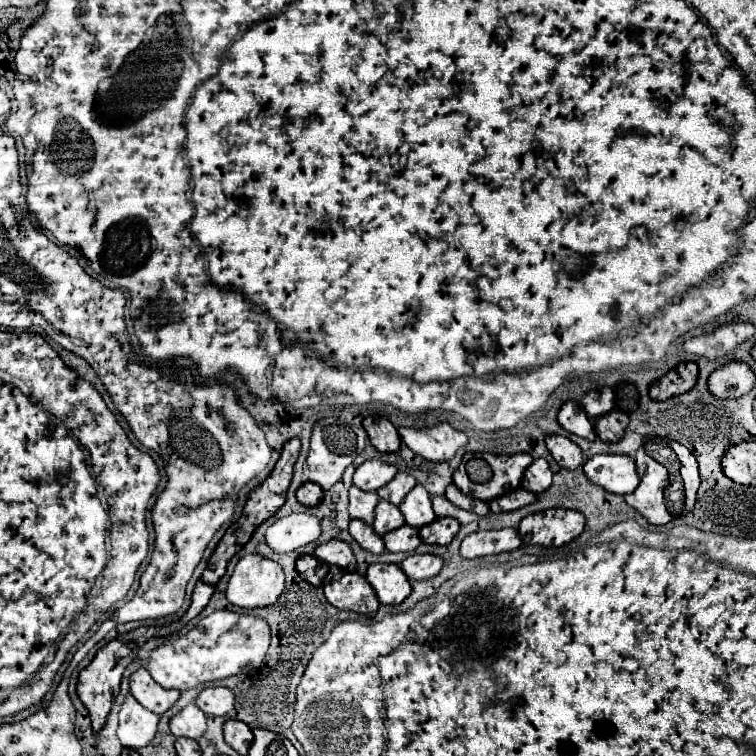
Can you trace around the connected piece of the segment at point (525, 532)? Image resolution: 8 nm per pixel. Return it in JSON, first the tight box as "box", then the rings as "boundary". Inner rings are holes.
{"box":[518,509,584,547],"boundary":[[[552,509],[528,515],[520,521],[518,533],[522,543],[540,547],[562,547],[584,531],[584,515],[568,509]]]}

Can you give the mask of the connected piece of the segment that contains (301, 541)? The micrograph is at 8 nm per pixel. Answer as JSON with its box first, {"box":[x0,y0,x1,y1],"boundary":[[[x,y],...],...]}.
{"box":[266,513,320,553],"boundary":[[[294,513],[278,519],[266,531],[266,545],[274,553],[290,553],[308,543],[316,543],[320,537],[320,523],[314,515]]]}

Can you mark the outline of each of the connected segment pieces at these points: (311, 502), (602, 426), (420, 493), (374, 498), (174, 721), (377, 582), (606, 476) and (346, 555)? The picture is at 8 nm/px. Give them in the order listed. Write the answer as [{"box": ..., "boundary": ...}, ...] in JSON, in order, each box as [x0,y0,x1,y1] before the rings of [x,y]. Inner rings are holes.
[{"box":[296,483,324,507],"boundary":[[[304,483],[298,491],[296,491],[296,499],[300,505],[304,507],[316,507],[322,501],[324,491],[320,487],[316,487],[316,483]]]},{"box":[596,411,630,443],"boundary":[[[610,411],[608,415],[596,419],[596,435],[598,439],[602,439],[604,443],[616,443],[622,439],[626,427],[628,427],[630,419],[624,411]]]},{"box":[400,485,436,527],"boundary":[[[416,485],[404,499],[404,503],[400,503],[400,511],[406,519],[406,523],[410,527],[424,527],[428,523],[432,523],[436,519],[434,511],[432,511],[432,501],[428,491],[422,485]]]},{"box":[348,487,378,525],"boundary":[[[350,487],[350,505],[348,505],[348,513],[352,519],[360,519],[366,525],[372,525],[374,521],[374,509],[378,505],[378,495],[376,493],[368,493],[368,491],[360,491],[358,487]]]},{"box":[170,705,206,739],"boundary":[[[188,705],[170,719],[170,731],[174,737],[200,739],[206,733],[206,713],[196,705]]]},{"box":[366,563,412,605],"boundary":[[[376,563],[366,571],[366,579],[382,605],[400,605],[412,591],[412,585],[398,565]]]},{"box":[584,455,638,495],"boundary":[[[594,455],[584,463],[584,475],[614,495],[628,495],[638,487],[634,459],[628,455]]]},{"box":[314,539,356,571],"boundary":[[[332,539],[324,545],[318,545],[314,551],[314,557],[322,563],[338,565],[338,567],[348,569],[348,571],[356,571],[356,559],[352,555],[352,549],[340,539]]]}]

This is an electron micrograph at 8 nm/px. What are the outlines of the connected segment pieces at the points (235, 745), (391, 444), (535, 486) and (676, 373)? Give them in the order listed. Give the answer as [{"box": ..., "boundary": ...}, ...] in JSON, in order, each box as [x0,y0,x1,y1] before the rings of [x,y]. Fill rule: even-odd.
[{"box":[224,721,252,755],"boundary":[[[226,721],[224,723],[224,739],[226,743],[240,755],[248,755],[248,749],[252,745],[252,731],[242,721]]]},{"box":[362,417,402,453],"boundary":[[[366,417],[362,421],[370,443],[380,451],[380,453],[394,453],[400,449],[402,441],[396,431],[396,427],[386,419],[386,417]]]},{"box":[520,459,552,495],"boundary":[[[536,459],[526,471],[524,471],[524,479],[520,483],[522,489],[532,491],[534,495],[546,491],[552,485],[552,471],[546,459]]]},{"box":[650,363,698,401],"boundary":[[[680,363],[676,369],[672,369],[660,381],[652,383],[650,397],[654,401],[666,401],[666,399],[678,397],[678,395],[690,391],[696,385],[696,381],[698,381],[696,363]]]}]

